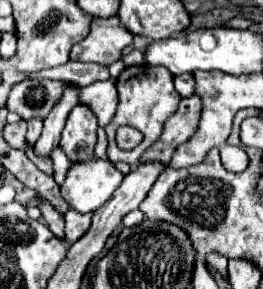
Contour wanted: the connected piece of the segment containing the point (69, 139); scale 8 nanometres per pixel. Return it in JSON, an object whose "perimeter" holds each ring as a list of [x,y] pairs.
{"perimeter":[[[79,103],[67,117],[67,125],[61,133],[61,147],[69,161],[85,161],[93,157],[93,145],[97,141],[97,117],[95,113]]]}

